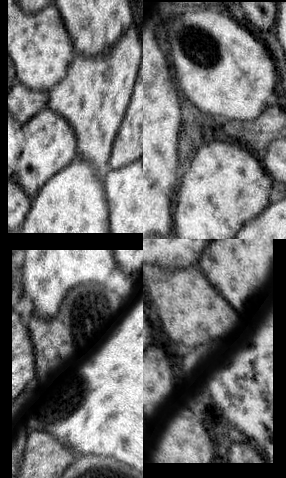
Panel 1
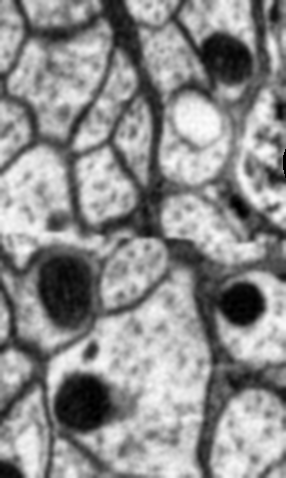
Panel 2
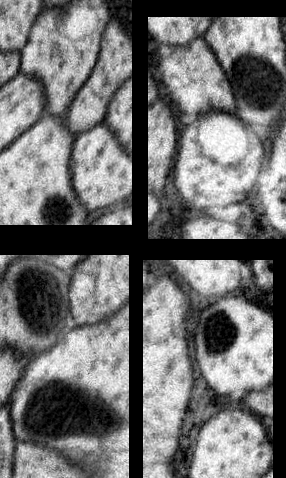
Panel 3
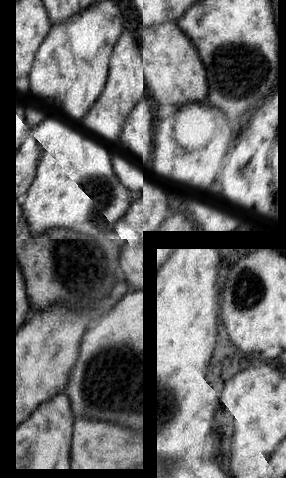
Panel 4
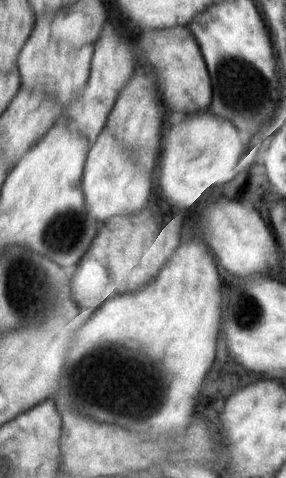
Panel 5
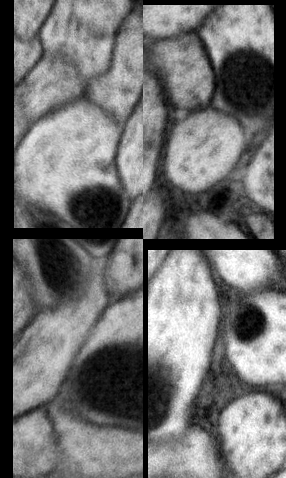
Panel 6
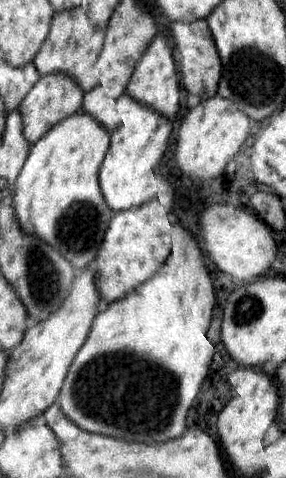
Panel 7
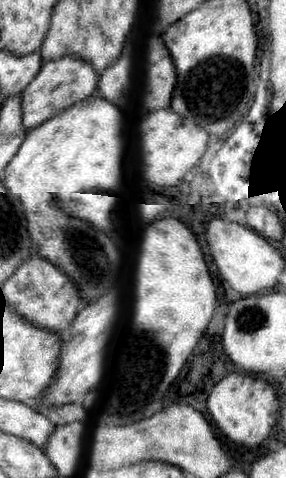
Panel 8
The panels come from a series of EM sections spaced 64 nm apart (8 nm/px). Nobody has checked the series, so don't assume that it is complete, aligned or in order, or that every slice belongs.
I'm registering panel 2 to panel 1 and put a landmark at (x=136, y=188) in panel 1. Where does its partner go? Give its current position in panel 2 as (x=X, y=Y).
(x=101, y=175)

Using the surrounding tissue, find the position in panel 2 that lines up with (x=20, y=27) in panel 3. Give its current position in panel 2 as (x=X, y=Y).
(x=5, y=46)

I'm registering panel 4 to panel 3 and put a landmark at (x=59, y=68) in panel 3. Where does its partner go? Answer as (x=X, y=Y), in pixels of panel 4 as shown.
(x=68, y=93)

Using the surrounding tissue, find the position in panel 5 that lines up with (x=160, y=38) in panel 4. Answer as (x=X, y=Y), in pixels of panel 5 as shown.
(x=171, y=41)

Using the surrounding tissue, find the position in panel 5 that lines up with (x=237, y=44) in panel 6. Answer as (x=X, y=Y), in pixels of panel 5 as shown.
(x=232, y=52)

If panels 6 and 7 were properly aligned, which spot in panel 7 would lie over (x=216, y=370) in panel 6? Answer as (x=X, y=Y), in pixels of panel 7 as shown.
(x=215, y=377)

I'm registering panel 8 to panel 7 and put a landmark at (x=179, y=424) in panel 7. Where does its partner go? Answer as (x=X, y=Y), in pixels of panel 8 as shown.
(x=162, y=402)

